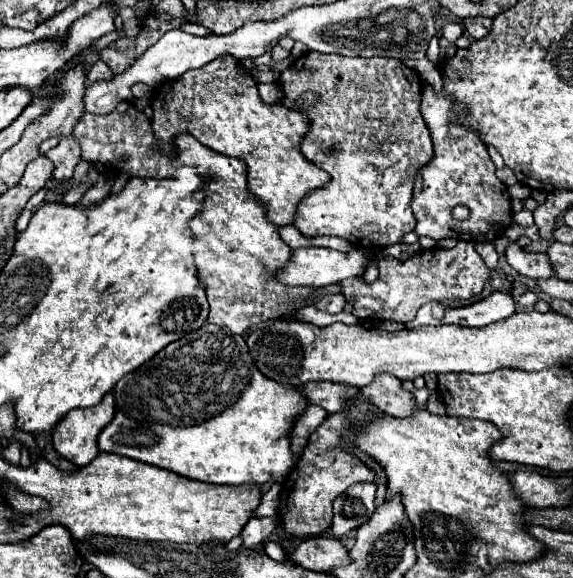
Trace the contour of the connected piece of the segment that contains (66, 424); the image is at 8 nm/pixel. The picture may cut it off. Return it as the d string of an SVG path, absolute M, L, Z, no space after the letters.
M107 393L101 403L87 409L69 411L55 427L53 445L59 455L73 465L83 467L99 455L97 437L115 415L113 393Z

